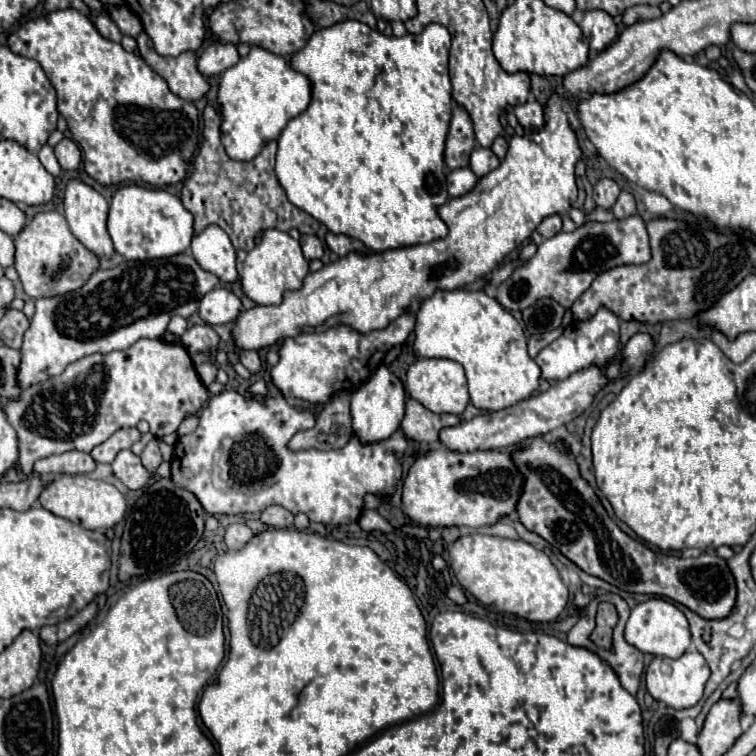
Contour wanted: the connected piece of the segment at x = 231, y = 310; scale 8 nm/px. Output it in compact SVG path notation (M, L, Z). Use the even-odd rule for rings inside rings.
M215 288L203 296L199 306L199 316L207 324L215 326L215 324L233 322L241 310L243 310L243 304L231 290Z

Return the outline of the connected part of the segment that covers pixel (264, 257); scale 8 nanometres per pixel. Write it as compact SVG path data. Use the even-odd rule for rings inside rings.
M267 230L265 236L259 240L259 244L247 252L247 258L243 262L243 274L241 284L243 292L257 304L281 304L285 292L299 290L305 276L309 272L309 262L305 260L301 246L297 240L293 240L287 232L281 230Z

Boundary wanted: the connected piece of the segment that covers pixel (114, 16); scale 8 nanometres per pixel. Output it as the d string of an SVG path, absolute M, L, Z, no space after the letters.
M107 6L107 12L109 12L111 20L117 24L117 28L121 30L121 34L131 36L131 38L137 38L141 34L141 30L143 30L141 20L129 8L125 8L125 6L121 6L121 8Z

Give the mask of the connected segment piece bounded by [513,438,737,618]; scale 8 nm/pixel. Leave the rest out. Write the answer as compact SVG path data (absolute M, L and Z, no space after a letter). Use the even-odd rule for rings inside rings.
M531 438L523 450L513 452L513 460L525 476L523 494L517 504L521 524L545 538L581 570L625 592L671 598L703 618L725 618L733 612L737 588L723 558L717 554L701 554L697 558L661 554L627 536L607 516L593 488L581 478L577 462L557 442Z

